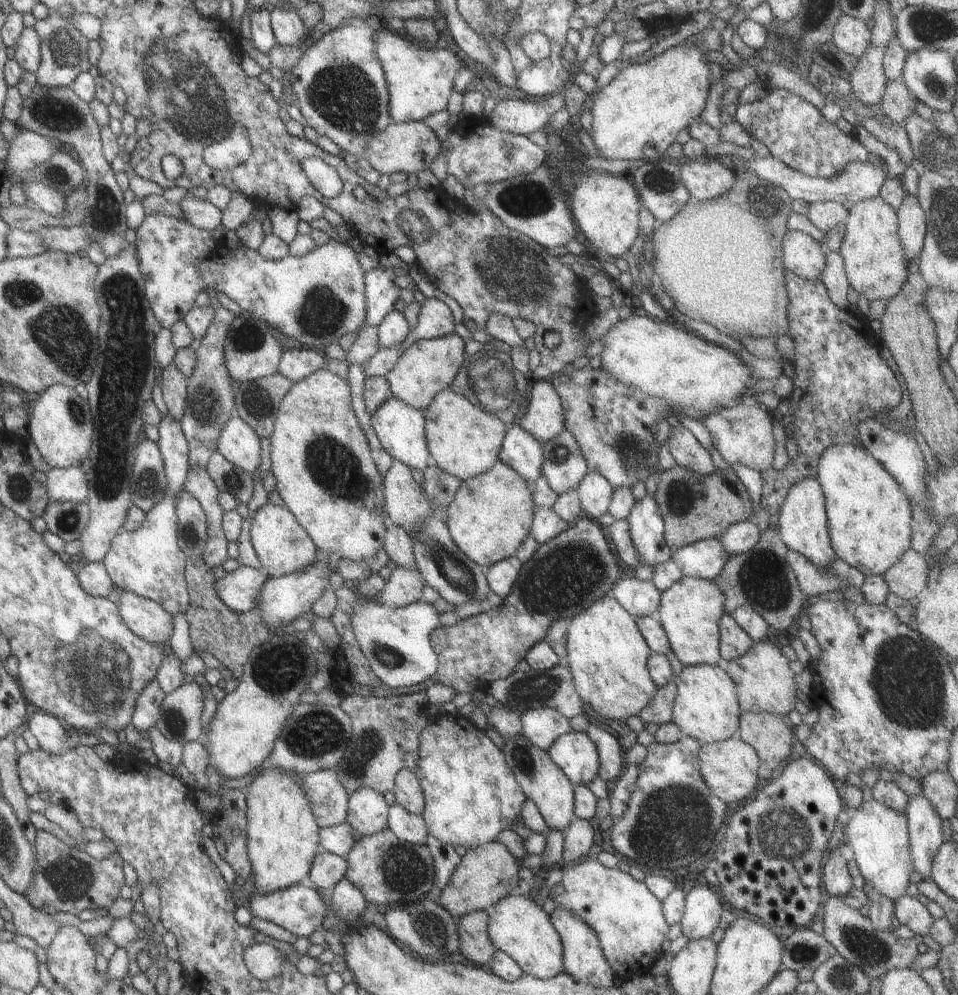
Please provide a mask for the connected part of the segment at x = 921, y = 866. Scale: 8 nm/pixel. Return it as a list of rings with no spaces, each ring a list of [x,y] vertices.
[[[921,794],[911,795],[904,808],[908,832],[908,851],[914,871],[922,879],[929,877],[935,851],[941,846],[941,817],[934,806]]]

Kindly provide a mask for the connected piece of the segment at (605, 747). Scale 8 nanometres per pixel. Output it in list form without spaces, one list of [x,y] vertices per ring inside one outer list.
[[[590,721],[587,729],[583,732],[587,738],[595,745],[600,762],[597,777],[611,784],[622,772],[621,750],[617,745],[617,740],[597,727],[597,723]]]

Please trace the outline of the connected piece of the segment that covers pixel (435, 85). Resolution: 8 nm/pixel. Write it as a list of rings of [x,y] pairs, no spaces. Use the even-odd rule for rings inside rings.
[[[373,25],[371,40],[374,54],[388,92],[388,115],[391,123],[420,121],[443,108],[452,91],[453,77],[463,63],[447,48],[436,48],[415,43],[413,40],[387,28]]]

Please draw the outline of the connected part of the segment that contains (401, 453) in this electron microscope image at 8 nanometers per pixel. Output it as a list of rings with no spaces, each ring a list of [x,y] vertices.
[[[395,397],[388,398],[381,406],[370,412],[370,426],[391,460],[402,462],[409,468],[423,470],[431,464],[424,439],[424,411],[407,406]]]

